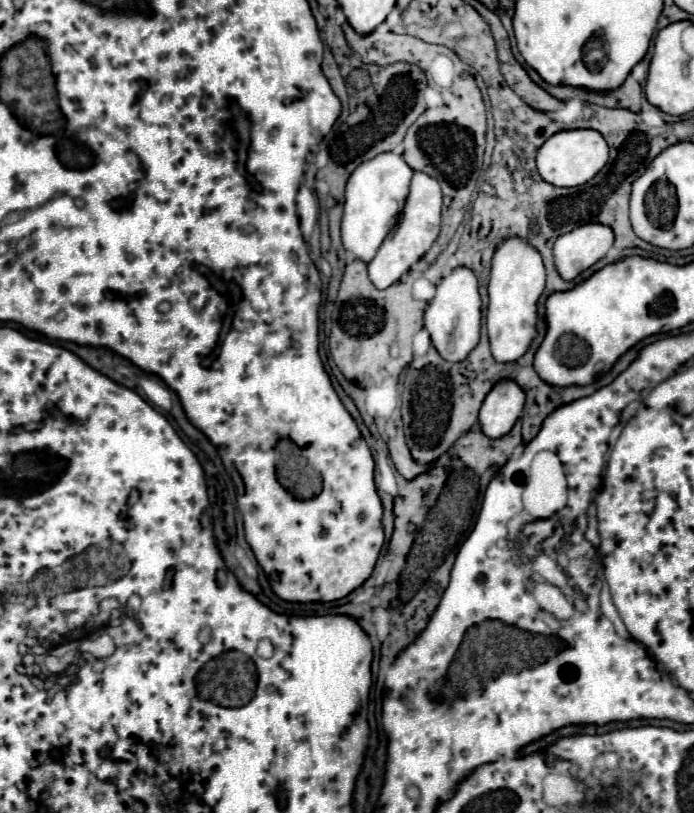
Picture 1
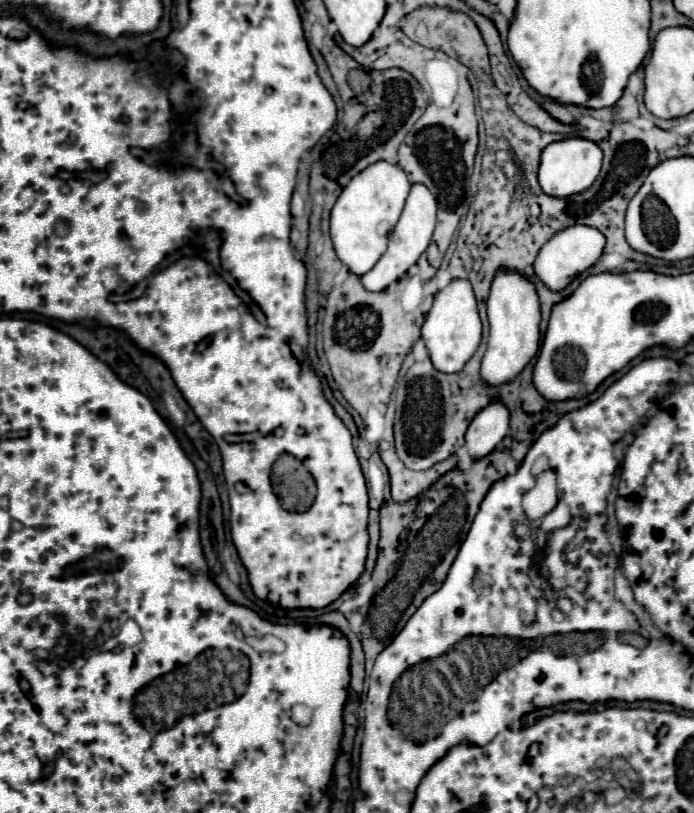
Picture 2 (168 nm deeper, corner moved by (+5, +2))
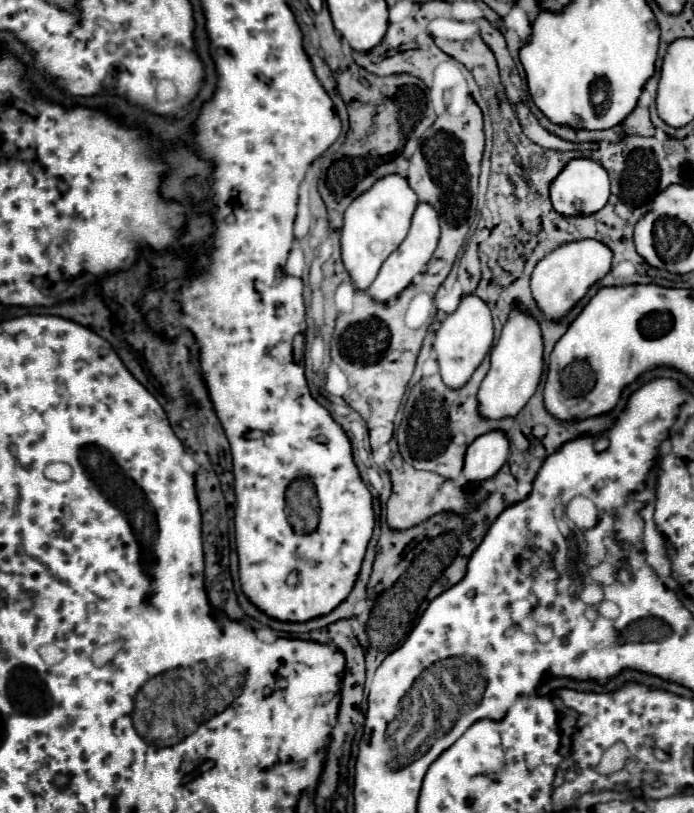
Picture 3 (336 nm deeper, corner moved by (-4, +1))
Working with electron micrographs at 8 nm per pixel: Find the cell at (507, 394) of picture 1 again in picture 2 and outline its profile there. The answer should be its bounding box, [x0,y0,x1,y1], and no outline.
[465,401,509,459]

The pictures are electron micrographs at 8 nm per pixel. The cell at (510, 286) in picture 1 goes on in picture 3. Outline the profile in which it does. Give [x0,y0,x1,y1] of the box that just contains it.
[478,308,544,420]

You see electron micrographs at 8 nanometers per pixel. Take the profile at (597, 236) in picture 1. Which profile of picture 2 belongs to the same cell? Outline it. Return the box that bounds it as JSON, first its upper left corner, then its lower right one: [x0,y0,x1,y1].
[535,225,605,291]

